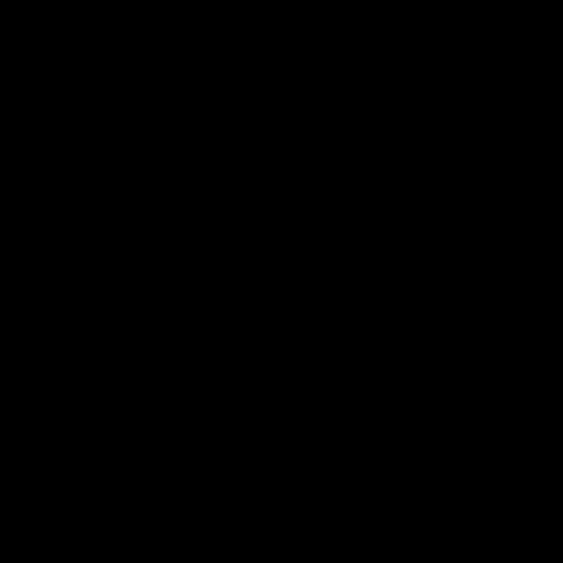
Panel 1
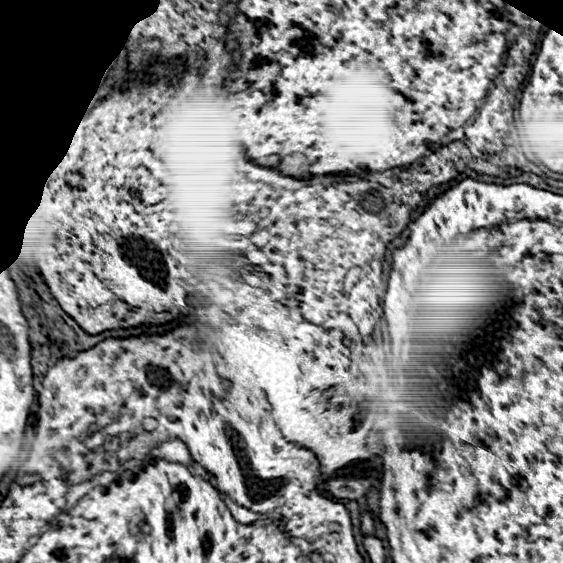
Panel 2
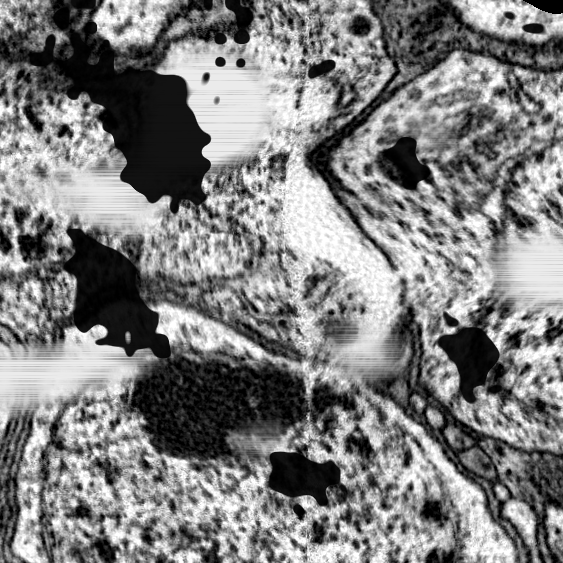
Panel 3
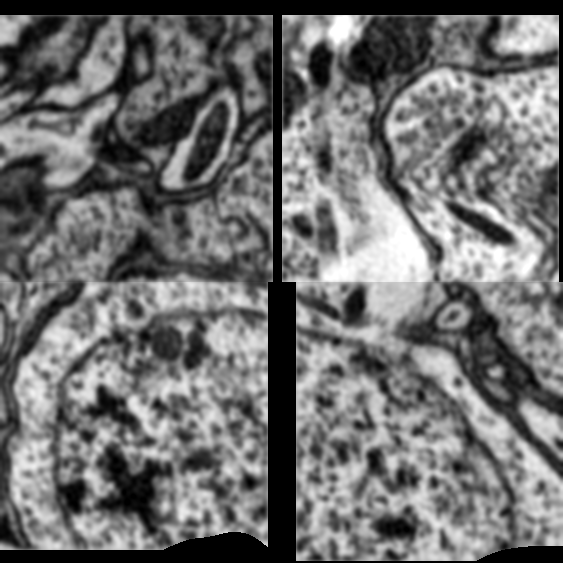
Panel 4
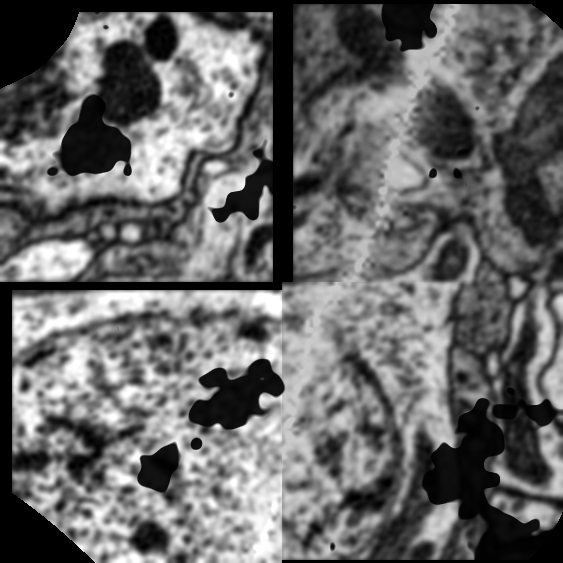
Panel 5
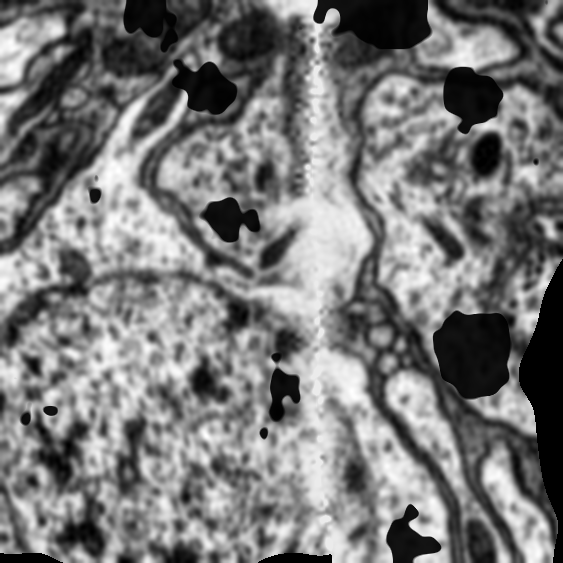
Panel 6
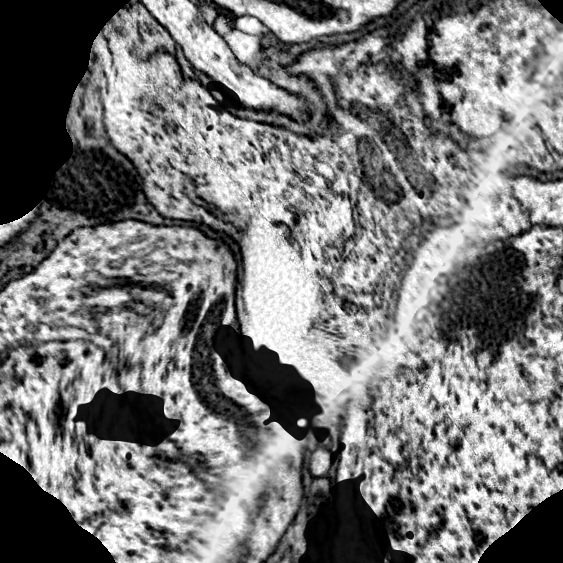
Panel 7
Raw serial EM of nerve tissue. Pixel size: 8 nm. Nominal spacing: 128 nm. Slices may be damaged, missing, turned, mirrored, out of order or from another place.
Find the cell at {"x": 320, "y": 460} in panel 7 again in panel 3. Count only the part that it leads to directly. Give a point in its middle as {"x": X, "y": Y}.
{"x": 434, "y": 419}

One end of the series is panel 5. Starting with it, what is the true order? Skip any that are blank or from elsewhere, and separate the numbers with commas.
5, 6, 4, 7, 3, 2

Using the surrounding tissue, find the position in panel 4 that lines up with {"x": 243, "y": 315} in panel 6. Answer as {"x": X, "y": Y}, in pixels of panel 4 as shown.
{"x": 336, "y": 357}

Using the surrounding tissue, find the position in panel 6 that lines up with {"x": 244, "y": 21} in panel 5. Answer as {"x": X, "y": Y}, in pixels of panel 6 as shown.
{"x": 432, "y": 93}

